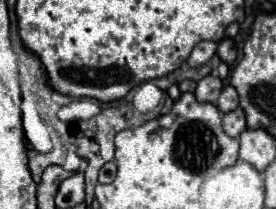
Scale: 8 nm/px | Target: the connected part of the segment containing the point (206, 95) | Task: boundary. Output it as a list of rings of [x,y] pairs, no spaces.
[[[214,74],[202,78],[194,90],[194,96],[198,102],[210,102],[210,104],[216,104],[218,96],[220,96],[220,90],[222,90],[222,82],[220,78],[216,78]]]

